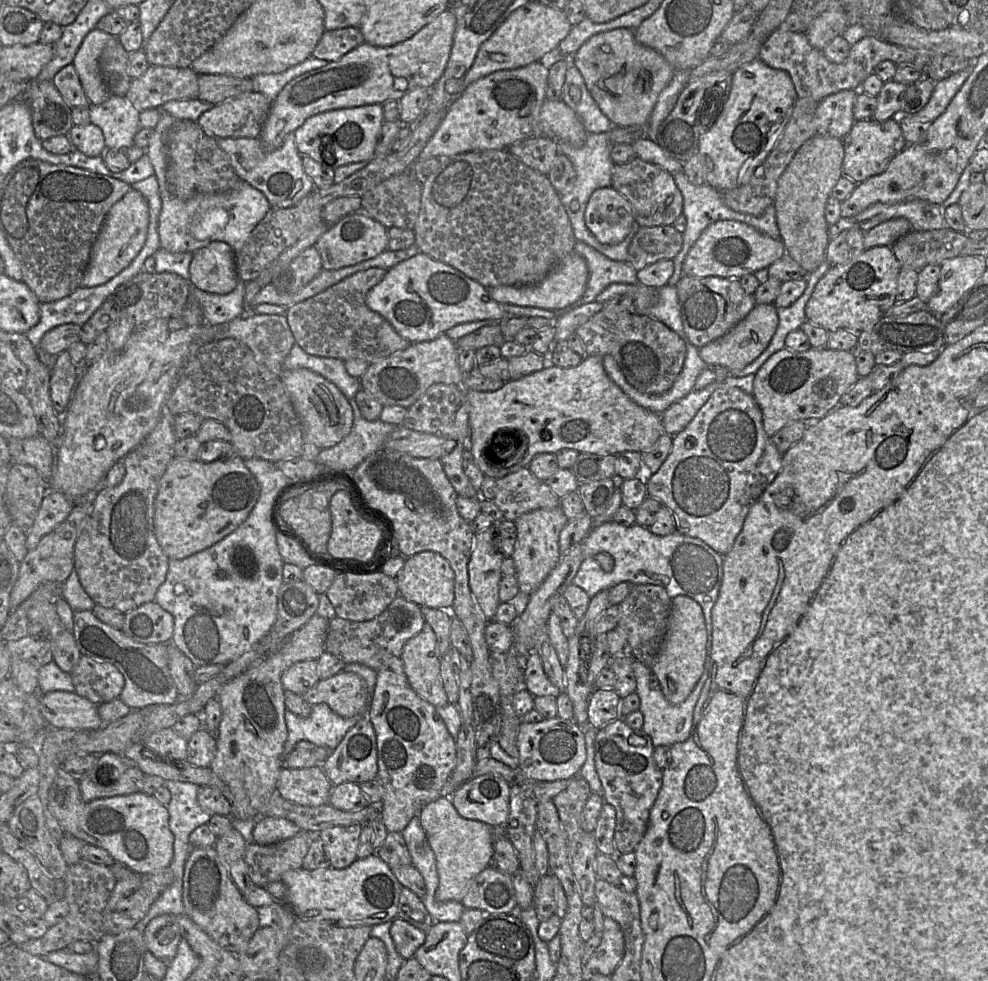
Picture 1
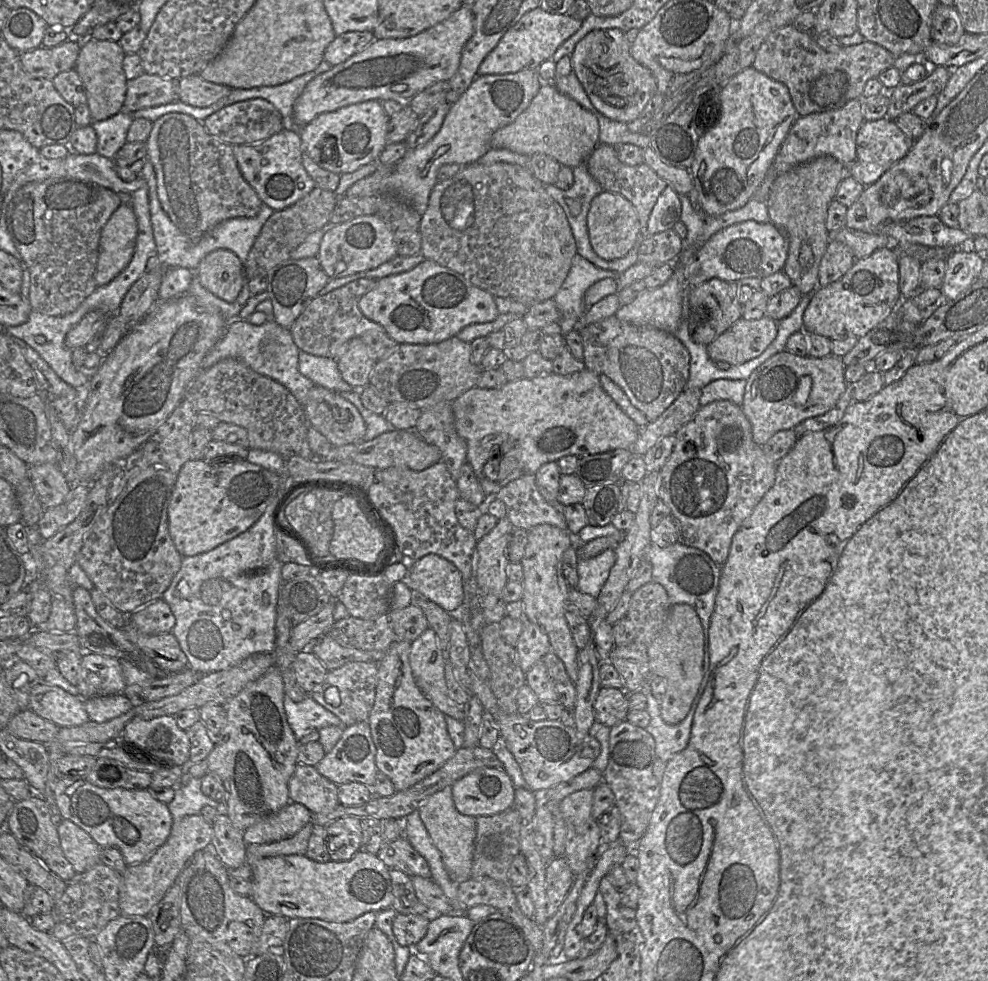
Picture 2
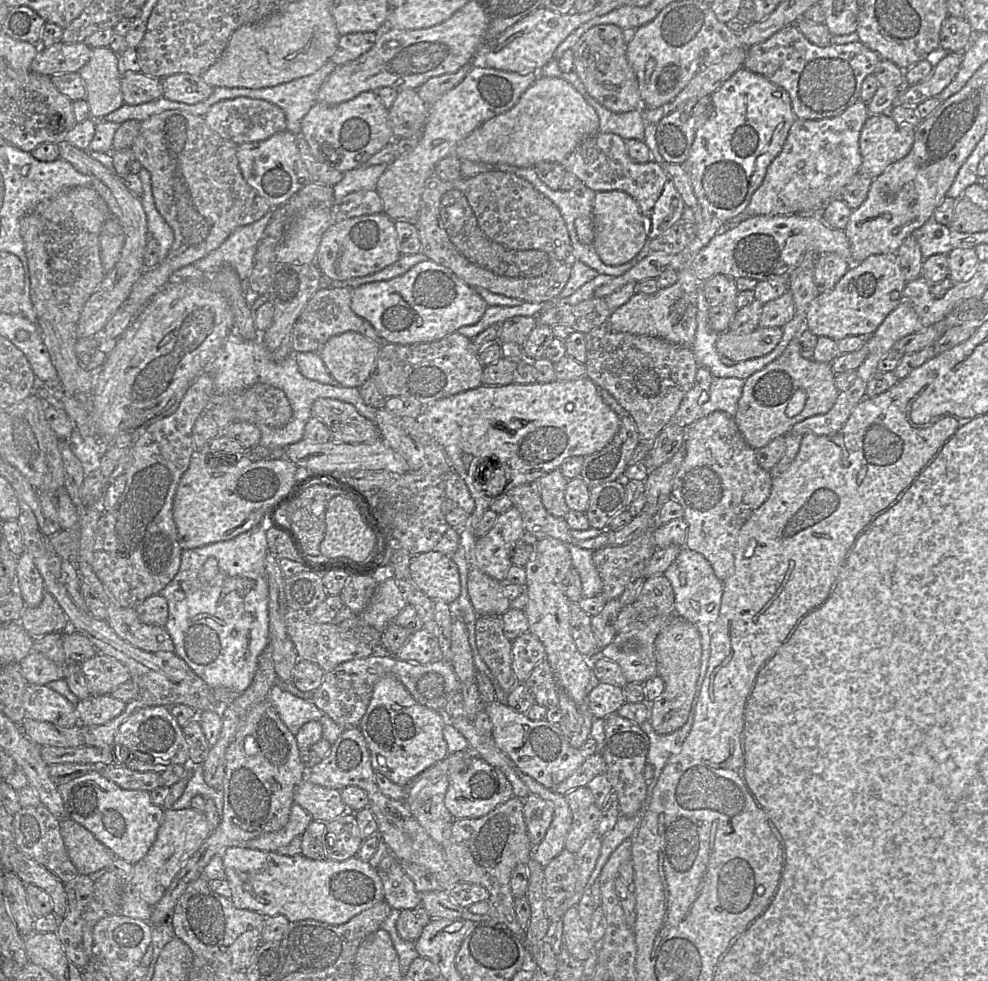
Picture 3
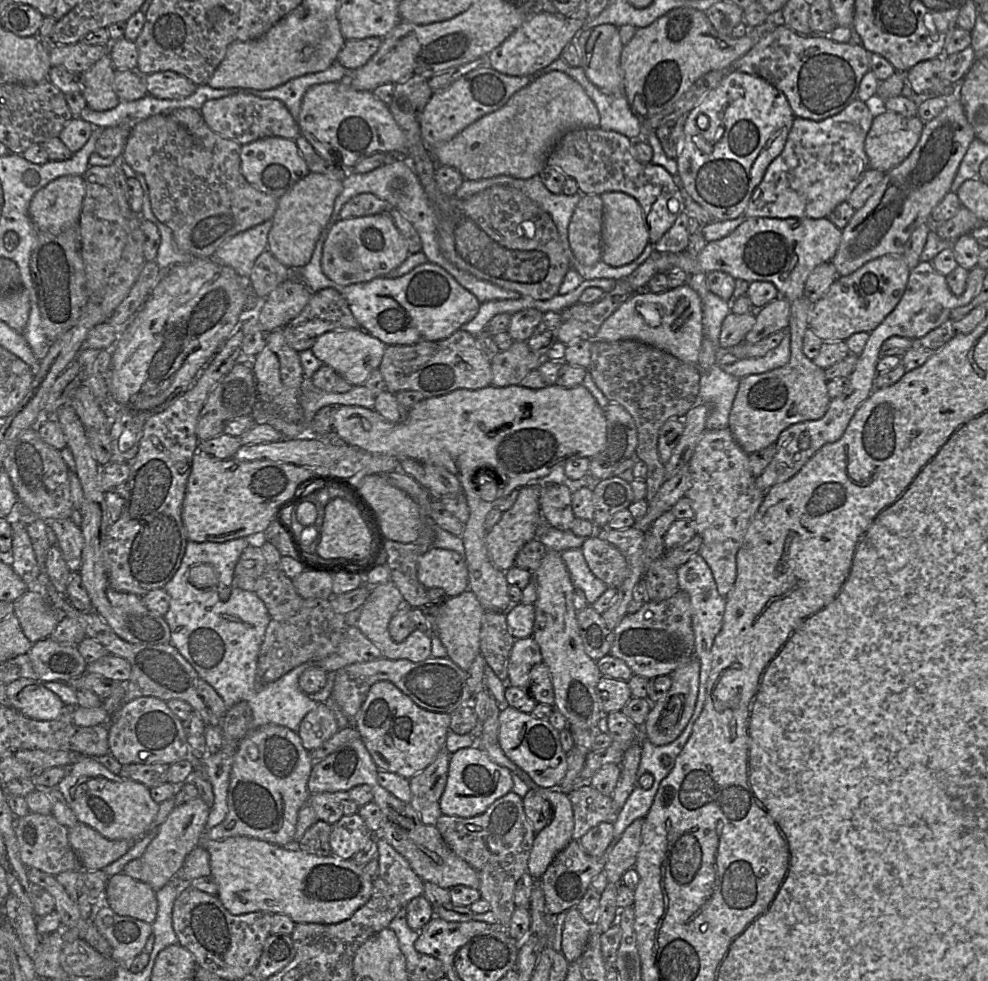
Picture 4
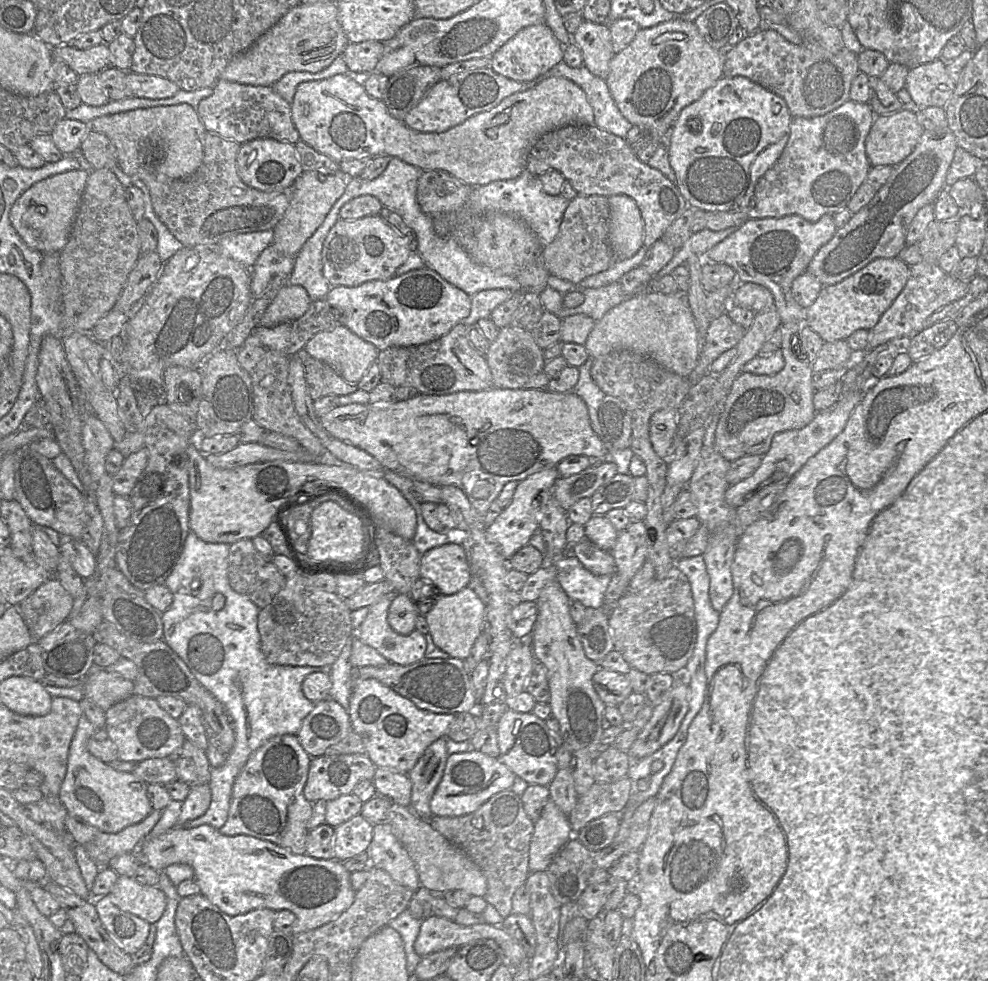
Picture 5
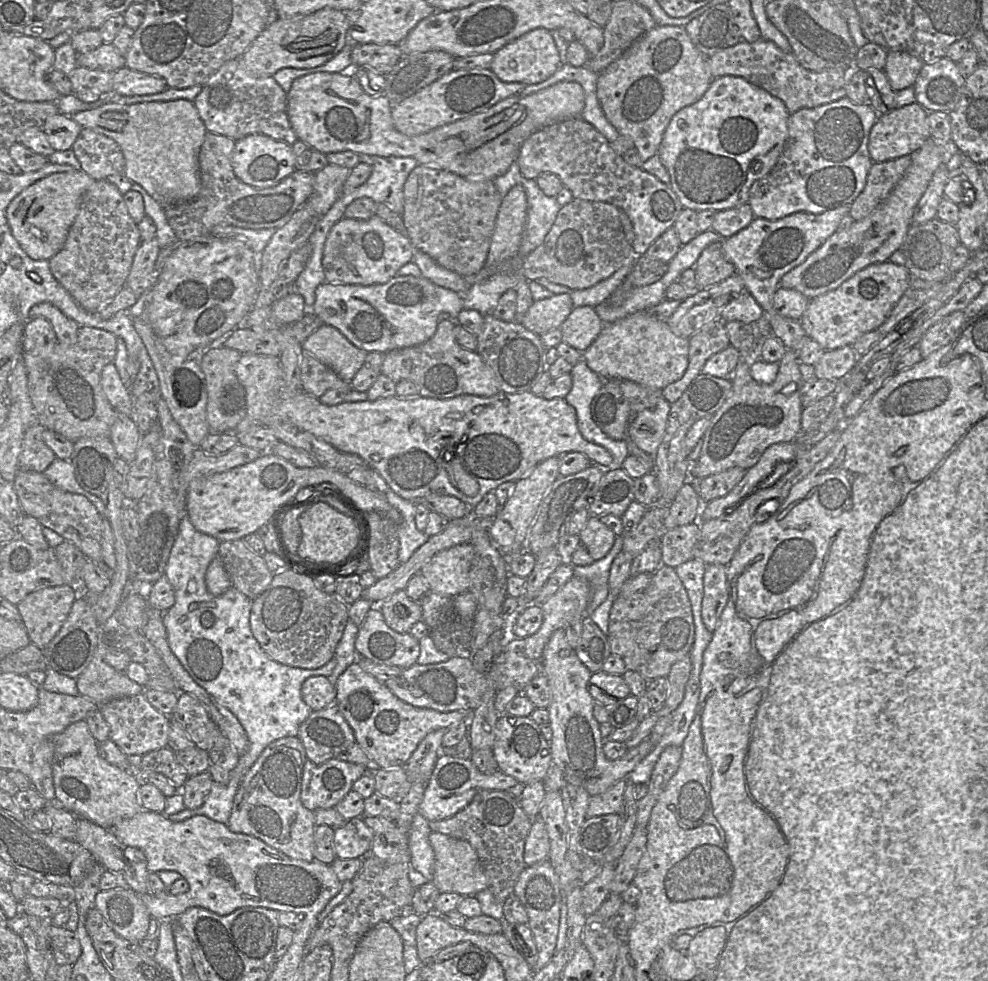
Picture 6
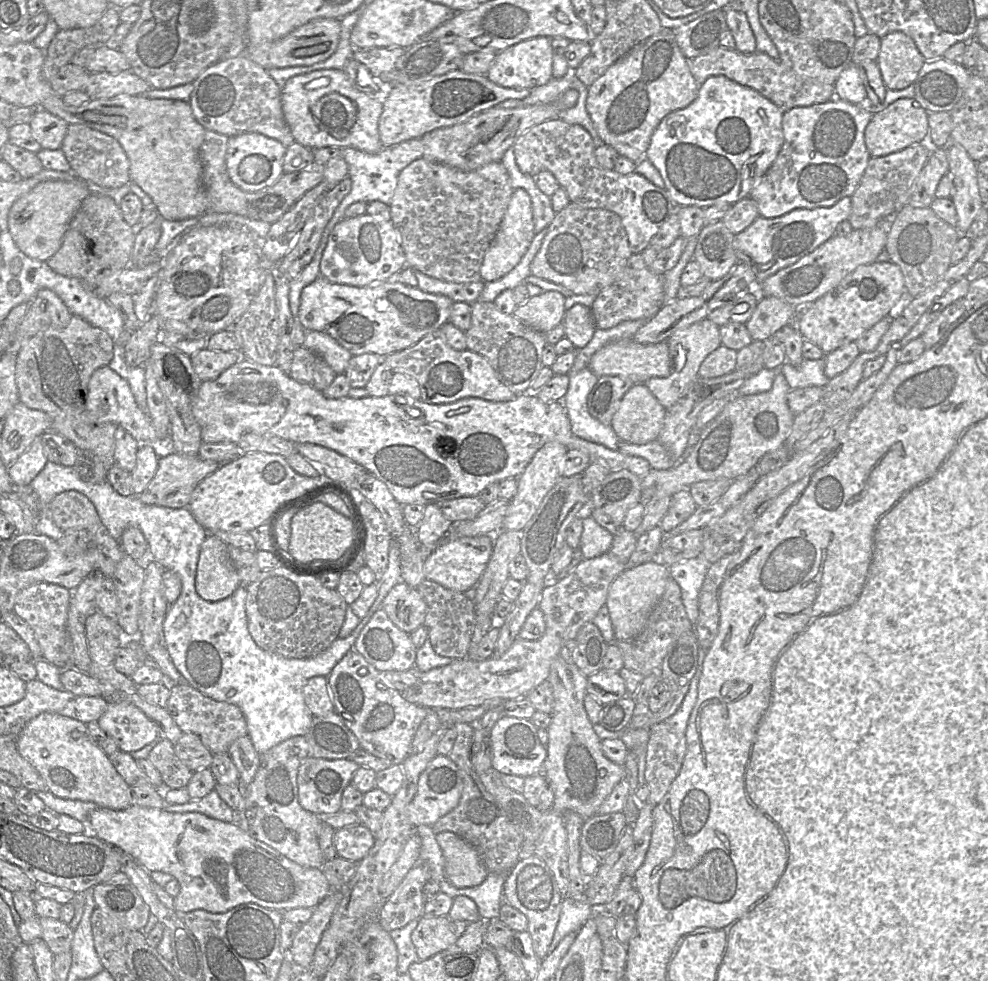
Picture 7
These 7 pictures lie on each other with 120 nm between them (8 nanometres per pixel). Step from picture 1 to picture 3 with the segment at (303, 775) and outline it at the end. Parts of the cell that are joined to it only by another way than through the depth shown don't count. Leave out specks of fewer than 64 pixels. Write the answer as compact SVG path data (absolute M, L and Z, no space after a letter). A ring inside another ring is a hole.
M305 778L296 788L294 803L310 814L314 821L329 823L348 812L340 790L315 785Z

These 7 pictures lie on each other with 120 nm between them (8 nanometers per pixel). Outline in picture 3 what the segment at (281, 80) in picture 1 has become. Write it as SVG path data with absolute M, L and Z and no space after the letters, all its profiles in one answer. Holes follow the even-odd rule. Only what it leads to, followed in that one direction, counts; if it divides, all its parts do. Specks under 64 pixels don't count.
M328 61L311 75L273 87L241 91L246 95L241 97L262 99L277 105L285 114L286 130L299 135L302 120L317 102L320 87L336 68L336 64Z

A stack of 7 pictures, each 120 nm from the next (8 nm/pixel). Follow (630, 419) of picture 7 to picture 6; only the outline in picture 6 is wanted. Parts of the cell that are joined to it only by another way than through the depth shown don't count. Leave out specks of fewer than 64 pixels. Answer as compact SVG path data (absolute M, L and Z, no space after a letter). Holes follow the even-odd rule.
M663 397L653 408L634 415L628 424L627 436L645 453L655 456L666 431L671 403Z

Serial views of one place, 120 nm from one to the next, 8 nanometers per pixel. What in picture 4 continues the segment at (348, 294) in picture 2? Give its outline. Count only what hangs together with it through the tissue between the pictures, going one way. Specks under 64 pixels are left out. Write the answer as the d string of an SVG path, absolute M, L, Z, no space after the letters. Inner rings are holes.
M325 288L312 293L300 314L283 328L283 334L287 344L299 353L310 349L317 338L326 332L359 328L361 327L349 309L344 296L335 288Z

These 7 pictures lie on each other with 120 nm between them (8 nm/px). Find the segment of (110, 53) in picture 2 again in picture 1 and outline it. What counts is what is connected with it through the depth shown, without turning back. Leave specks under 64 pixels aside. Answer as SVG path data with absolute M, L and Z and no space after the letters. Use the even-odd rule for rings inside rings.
M97 28L91 30L73 59L72 65L91 105L100 104L112 95L101 74L99 58L107 43L114 37Z

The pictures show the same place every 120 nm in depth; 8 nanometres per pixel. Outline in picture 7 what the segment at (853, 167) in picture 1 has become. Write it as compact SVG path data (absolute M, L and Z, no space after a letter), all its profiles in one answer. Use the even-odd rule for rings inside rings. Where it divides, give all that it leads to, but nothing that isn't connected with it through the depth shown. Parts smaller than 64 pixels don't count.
M901 98L873 114L865 129L865 144L871 157L882 157L909 146L928 143L929 113L915 98Z

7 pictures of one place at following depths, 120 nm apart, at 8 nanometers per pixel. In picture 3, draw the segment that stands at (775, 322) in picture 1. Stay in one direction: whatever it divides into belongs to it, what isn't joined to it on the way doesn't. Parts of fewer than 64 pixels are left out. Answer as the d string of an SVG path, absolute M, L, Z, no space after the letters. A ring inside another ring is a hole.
M757 327L753 332L737 334L731 331L721 333L716 342L719 356L741 362L760 358L770 353L780 342L783 328Z

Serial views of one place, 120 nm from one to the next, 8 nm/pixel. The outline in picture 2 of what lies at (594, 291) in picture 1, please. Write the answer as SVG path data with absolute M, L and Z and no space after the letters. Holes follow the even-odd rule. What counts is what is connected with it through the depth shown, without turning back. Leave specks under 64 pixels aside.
M578 253L574 255L570 271L553 298L560 310L558 323L563 336L578 327L578 321L587 309L583 300L586 290L599 280L617 279L618 275L614 271L596 267Z

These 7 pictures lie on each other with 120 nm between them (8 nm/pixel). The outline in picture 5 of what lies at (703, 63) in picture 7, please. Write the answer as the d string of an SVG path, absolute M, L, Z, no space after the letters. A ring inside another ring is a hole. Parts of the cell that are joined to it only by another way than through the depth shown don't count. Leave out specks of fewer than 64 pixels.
M758 30L726 48L723 77L743 76L782 97L792 117L824 115L850 100L853 80L860 72L858 55L847 49L836 53L810 50L789 42L774 30Z

